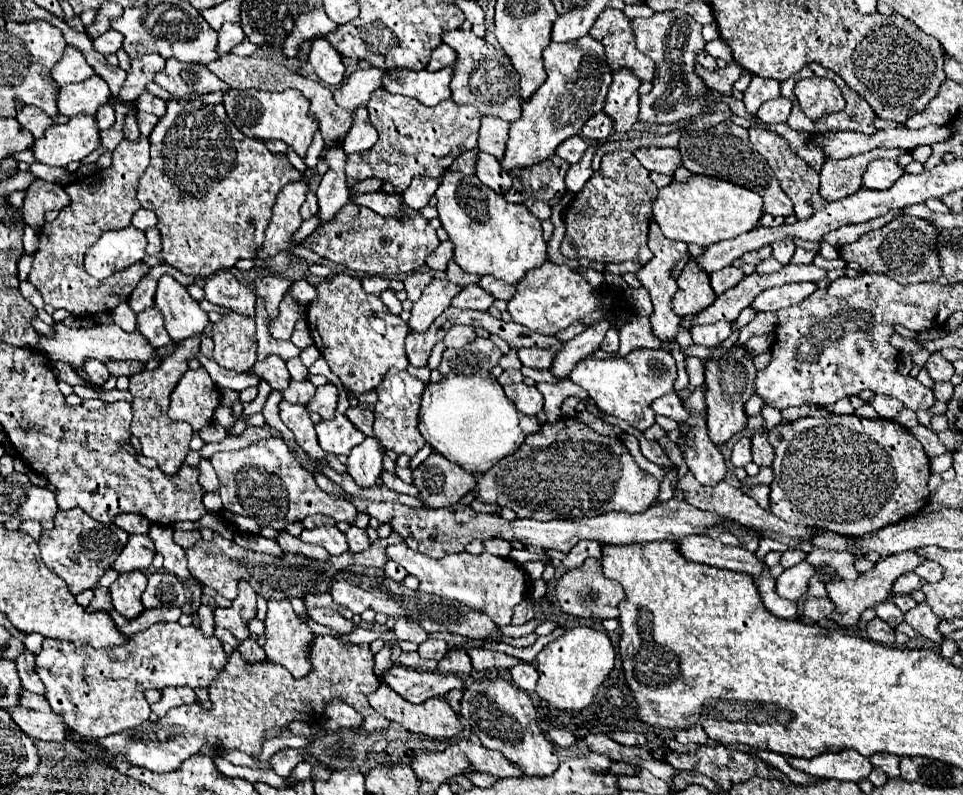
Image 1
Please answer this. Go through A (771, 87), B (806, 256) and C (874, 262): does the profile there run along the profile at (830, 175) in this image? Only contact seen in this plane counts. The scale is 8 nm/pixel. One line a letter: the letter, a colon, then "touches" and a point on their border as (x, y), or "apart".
A: apart
B: apart
C: apart

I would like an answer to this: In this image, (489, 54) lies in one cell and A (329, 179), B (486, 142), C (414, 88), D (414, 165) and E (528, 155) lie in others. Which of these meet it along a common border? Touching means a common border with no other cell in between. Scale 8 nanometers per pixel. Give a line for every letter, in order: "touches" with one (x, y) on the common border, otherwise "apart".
A: apart
B: touches (497, 117)
C: touches (450, 82)
D: touches (467, 104)
E: touches (520, 114)

